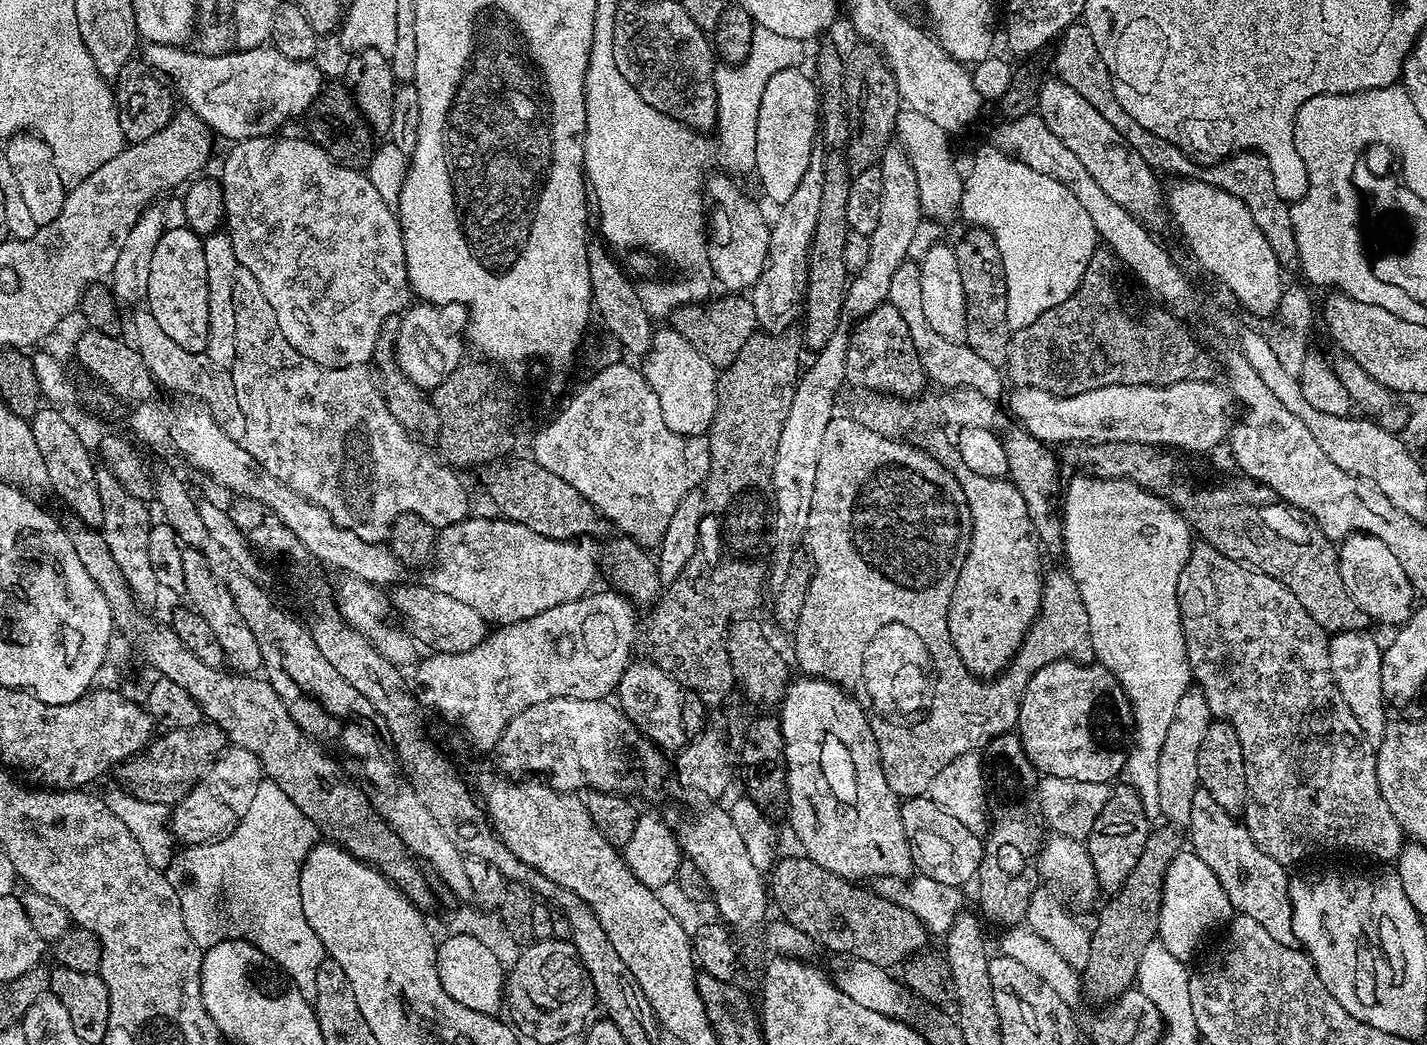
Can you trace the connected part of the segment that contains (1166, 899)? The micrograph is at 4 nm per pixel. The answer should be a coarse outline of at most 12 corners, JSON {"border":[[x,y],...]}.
{"border":[[1195,852],[1170,862],[1159,943],[1188,955],[1234,909]]}

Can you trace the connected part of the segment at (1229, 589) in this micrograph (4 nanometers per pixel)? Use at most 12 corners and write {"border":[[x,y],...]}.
{"border":[[1193,547],[1193,681],[1242,742],[1242,823],[1279,864],[1406,837],[1329,633]]}

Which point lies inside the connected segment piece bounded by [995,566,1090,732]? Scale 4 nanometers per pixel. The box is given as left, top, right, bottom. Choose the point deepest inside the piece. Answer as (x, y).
(1060, 631)

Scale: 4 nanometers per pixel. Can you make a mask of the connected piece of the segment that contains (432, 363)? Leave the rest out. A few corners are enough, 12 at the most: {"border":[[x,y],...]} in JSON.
{"border":[[435,304],[400,316],[396,364],[414,386],[448,384],[466,344]]}

